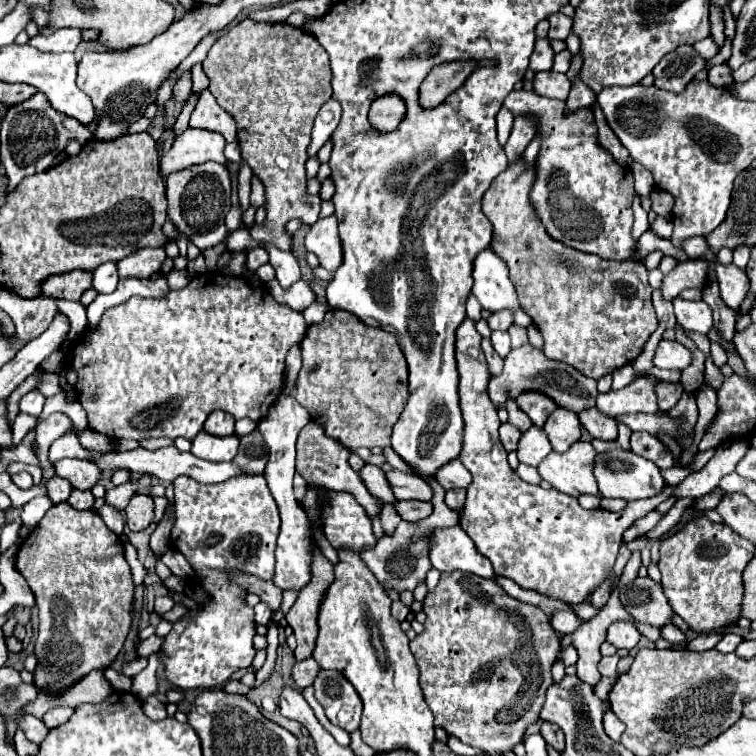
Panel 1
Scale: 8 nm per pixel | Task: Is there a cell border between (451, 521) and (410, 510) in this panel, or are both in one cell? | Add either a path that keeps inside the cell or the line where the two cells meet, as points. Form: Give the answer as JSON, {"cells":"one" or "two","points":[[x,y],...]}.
{"cells":"two","points":[[418,524],[422,520],[427,519],[427,517],[430,517],[431,513],[434,511],[434,505],[431,502]]}

